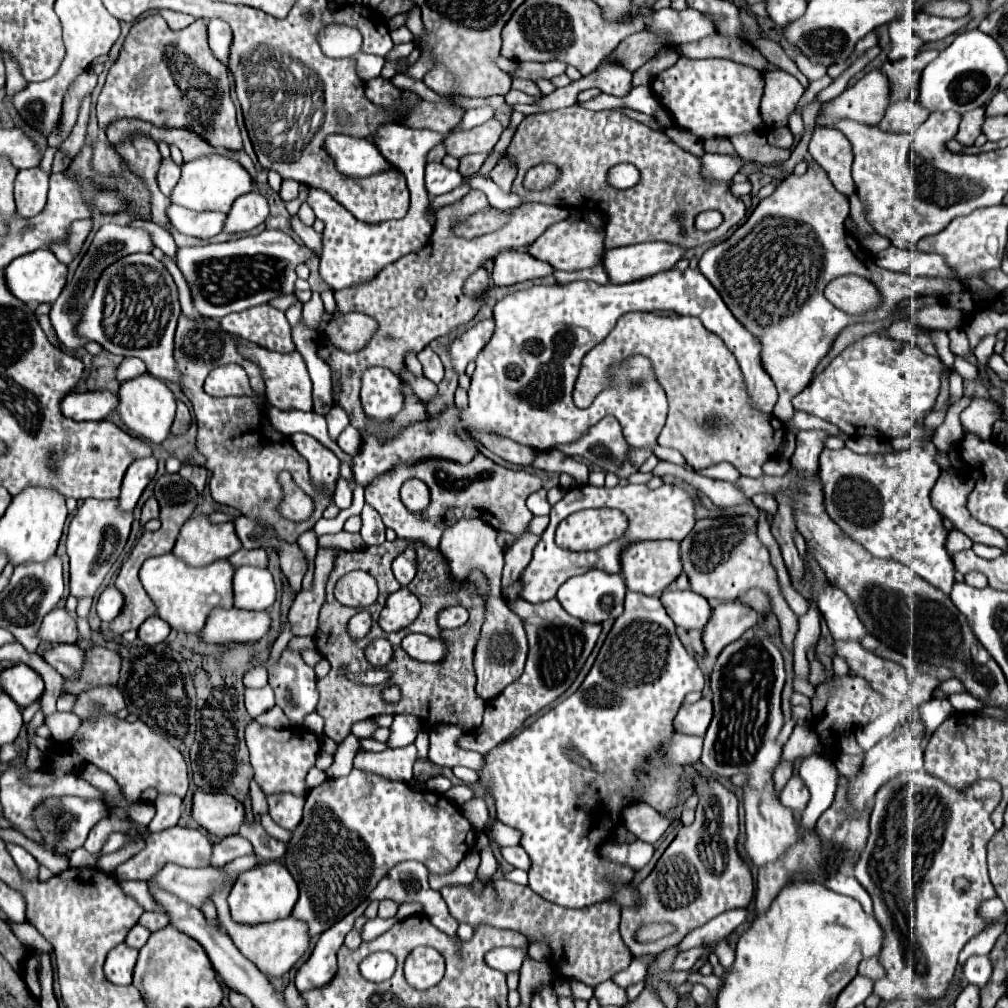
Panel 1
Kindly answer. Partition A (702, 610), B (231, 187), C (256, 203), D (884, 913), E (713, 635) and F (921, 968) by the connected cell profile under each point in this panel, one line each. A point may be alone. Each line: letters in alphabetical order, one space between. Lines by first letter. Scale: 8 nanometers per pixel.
A
B
C
D F
E

